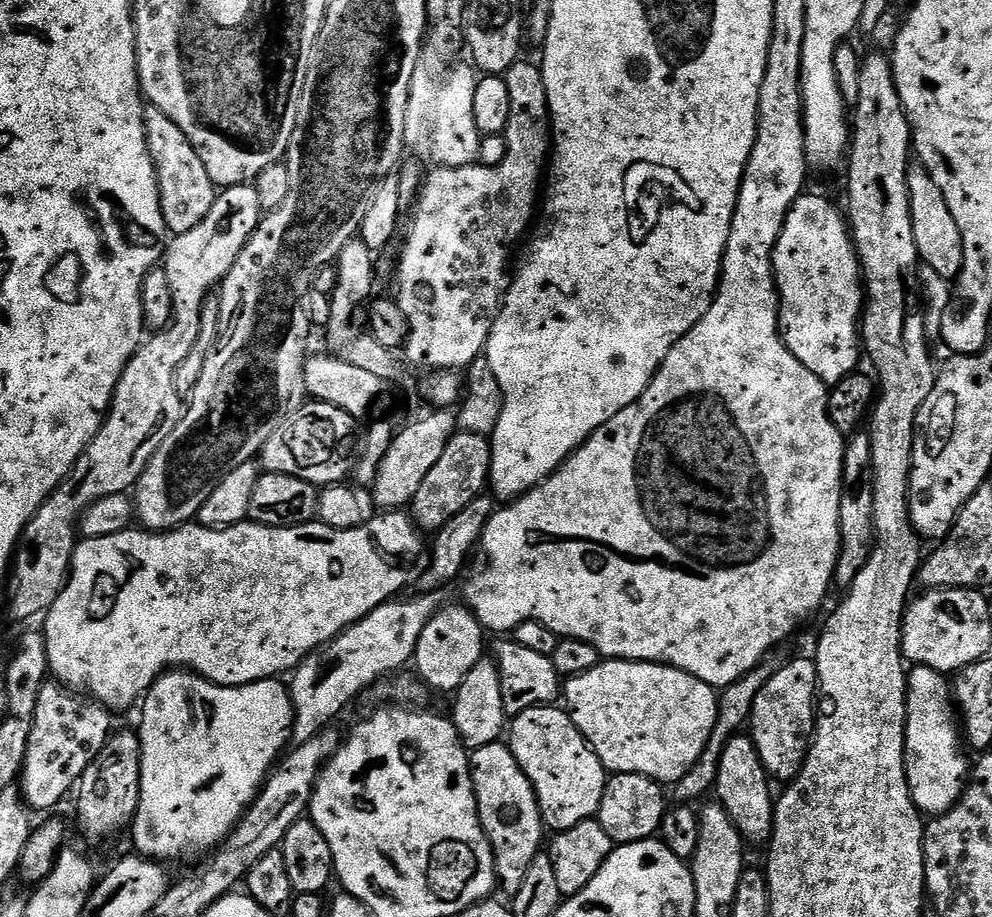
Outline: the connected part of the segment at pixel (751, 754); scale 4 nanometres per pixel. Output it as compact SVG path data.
M735 735L722 754L714 796L719 803L723 804L726 814L732 819L734 826L749 845L767 845L772 839L774 792L772 796L771 786L773 787L770 777L762 766L760 755L751 735Z

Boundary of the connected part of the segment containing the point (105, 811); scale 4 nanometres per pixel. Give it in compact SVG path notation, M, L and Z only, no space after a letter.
M135 731L118 732L109 735L106 746L100 751L95 762L84 771L78 785L80 797L76 800L76 820L80 823L81 834L88 840L108 840L119 828L127 829L131 825L138 810L138 802L140 801L140 775L142 774L140 737Z

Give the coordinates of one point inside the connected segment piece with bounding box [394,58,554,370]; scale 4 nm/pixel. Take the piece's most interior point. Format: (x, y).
(451, 279)

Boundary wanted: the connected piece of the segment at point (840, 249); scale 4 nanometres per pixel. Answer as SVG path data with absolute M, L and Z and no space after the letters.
M802 194L792 203L772 252L772 273L776 275L776 294L780 298L780 330L790 354L825 386L836 386L855 370L860 356L862 360L862 307L866 293L845 213L841 209L839 212L824 196L808 195Z

